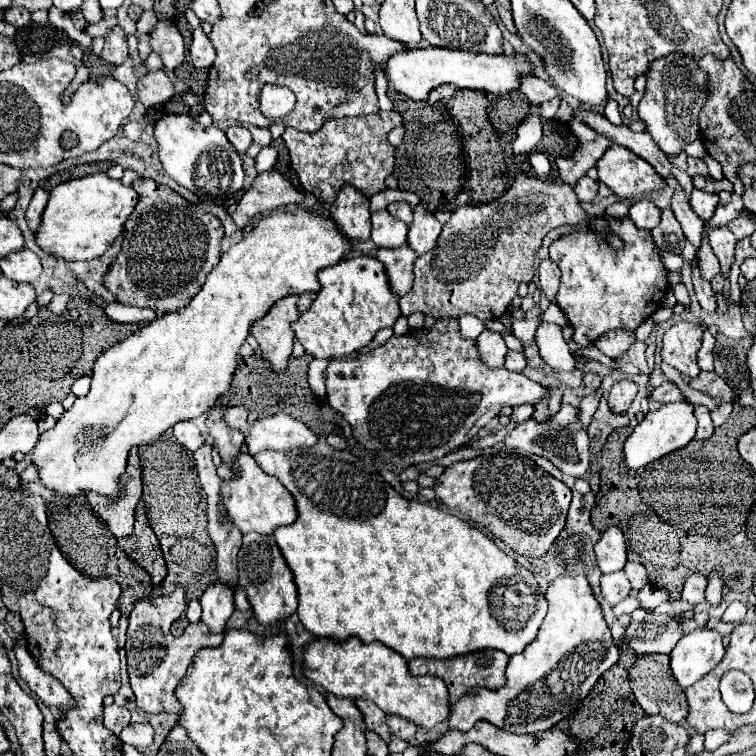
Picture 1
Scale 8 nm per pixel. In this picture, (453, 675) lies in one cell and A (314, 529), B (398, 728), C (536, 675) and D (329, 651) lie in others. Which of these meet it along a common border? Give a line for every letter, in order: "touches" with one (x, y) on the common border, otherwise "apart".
A: touches (460, 654)
B: apart
C: touches (484, 686)
D: touches (431, 674)

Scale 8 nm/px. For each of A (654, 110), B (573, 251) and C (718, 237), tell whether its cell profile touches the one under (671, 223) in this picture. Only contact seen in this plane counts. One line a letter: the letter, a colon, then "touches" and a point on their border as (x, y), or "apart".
A: apart
B: touches (654, 240)
C: apart

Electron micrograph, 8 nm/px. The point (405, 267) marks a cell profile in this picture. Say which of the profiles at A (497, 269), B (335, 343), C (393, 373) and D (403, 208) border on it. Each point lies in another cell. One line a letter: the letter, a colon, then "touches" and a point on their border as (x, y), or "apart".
A: touches (412, 277)
B: touches (386, 273)
C: apart
D: apart

